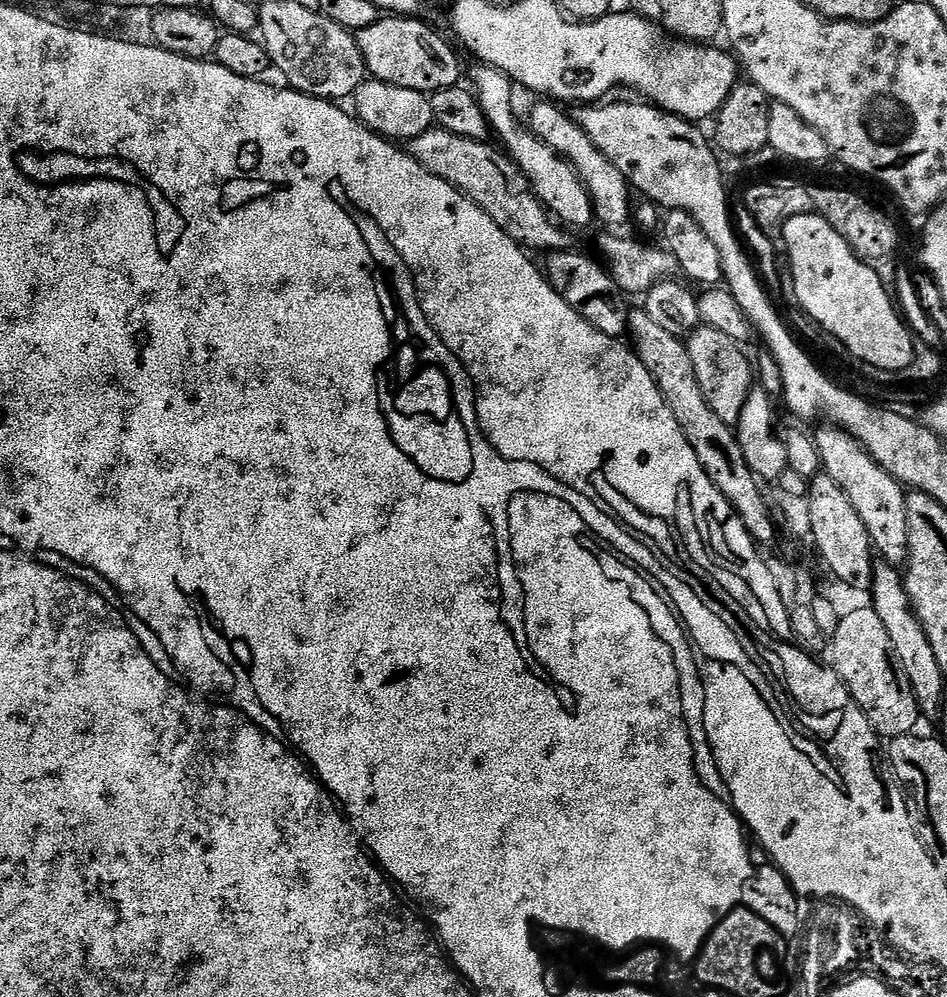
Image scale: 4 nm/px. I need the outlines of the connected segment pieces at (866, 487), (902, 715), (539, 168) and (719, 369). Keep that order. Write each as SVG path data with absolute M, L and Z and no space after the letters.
M820 426L814 432L815 448L820 452L823 475L838 484L842 494L850 500L850 506L862 520L870 538L873 549L880 552L905 551L908 543L908 527L906 526L906 488L895 480L870 453L860 447L860 443L840 428Z
M865 606L853 612L845 611L838 622L838 628L827 641L826 652L832 655L830 666L844 684L844 691L848 693L851 703L855 707L857 704L864 711L861 712L863 719L870 722L877 737L890 741L917 731L916 723L922 717L922 709L898 675L886 626L882 626L882 618L878 618L875 608Z
M476 66L472 72L472 84L474 96L484 112L489 129L501 140L499 143L508 159L524 173L525 180L532 187L534 195L540 199L540 203L561 225L569 229L584 228L588 223L593 223L592 199L580 179L576 177L572 165L563 156L556 155L556 151L550 145L542 143L527 127L522 126L521 121L520 124L516 121L516 116L512 113L512 81L496 68Z
M707 326L693 328L691 332L687 333L686 343L690 354L690 366L694 366L694 378L698 380L698 386L702 390L710 410L714 410L714 414L718 414L718 418L722 418L722 422L726 422L729 426L734 426L740 421L742 406L746 406L748 396L754 389L754 383L752 383L752 376L754 380L753 361L748 361L740 353L741 345L737 341L732 340L726 334L722 334L720 330L714 330Z

